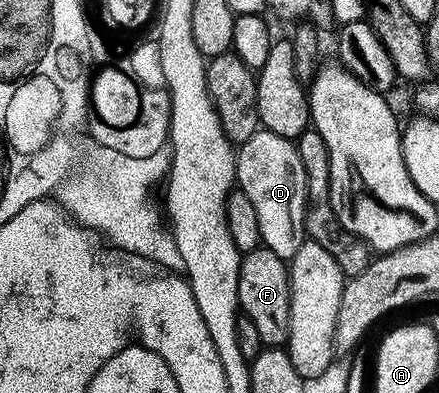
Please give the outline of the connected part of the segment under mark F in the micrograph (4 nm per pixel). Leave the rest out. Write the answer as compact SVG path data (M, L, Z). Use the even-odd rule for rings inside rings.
M263 247L243 254L238 271L238 299L240 300L239 312L254 323L265 346L287 346L290 327L290 279L288 261L285 258L274 255L274 251Z

